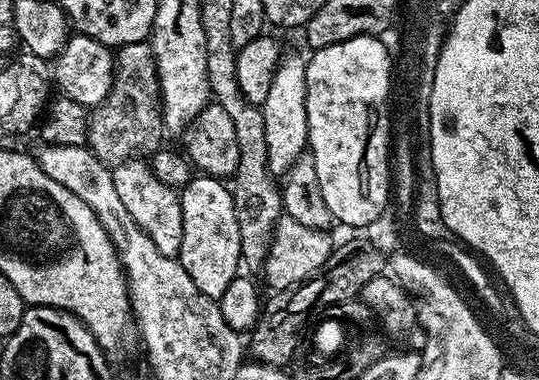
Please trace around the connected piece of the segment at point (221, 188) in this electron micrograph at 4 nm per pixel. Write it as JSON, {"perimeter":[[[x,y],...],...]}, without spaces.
{"perimeter":[[[199,174],[181,188],[184,241],[178,259],[182,267],[196,281],[196,289],[217,301],[240,273],[240,225],[236,225],[236,209],[231,188],[221,178]]]}

